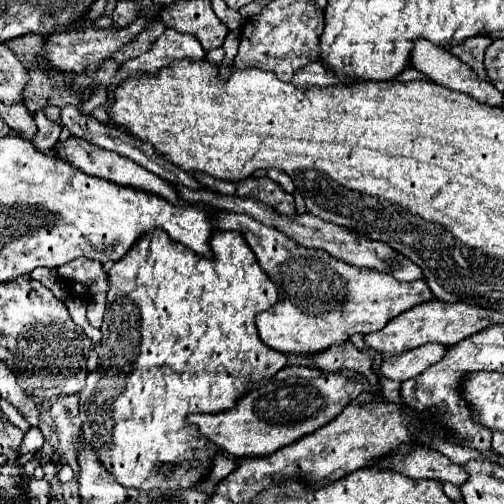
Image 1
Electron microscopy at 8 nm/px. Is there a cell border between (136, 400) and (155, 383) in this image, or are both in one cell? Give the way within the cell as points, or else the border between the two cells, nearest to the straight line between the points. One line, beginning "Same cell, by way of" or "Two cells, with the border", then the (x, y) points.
Same cell, by way of (140, 399)

